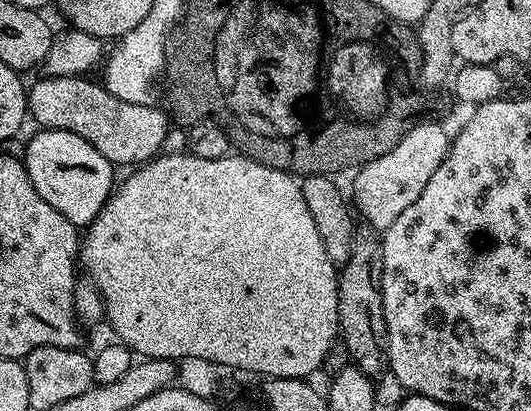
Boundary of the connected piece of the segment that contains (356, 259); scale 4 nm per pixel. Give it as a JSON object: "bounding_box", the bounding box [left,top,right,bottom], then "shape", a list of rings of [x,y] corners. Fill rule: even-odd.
{"bounding_box":[339,224,388,380],"shape":[[[363,224],[355,231],[349,260],[339,275],[339,332],[341,345],[347,349],[350,361],[368,378],[375,380],[388,369],[387,325],[381,292],[383,275],[383,244],[373,227]]]}

